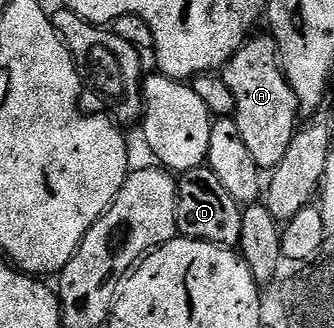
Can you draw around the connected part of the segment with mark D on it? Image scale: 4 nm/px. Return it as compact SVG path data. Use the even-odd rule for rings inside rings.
M207 165L183 172L176 185L176 229L185 239L197 239L219 247L236 249L242 233L242 207L226 193Z

